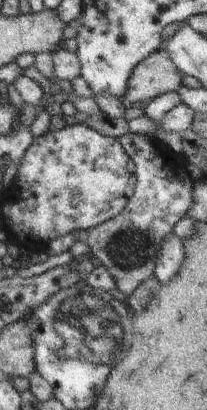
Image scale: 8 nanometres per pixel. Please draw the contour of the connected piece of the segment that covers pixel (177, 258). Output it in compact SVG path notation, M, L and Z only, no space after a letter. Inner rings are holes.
M173 232L164 237L161 242L160 254L155 262L154 276L160 284L170 282L180 270L185 257L183 242Z

